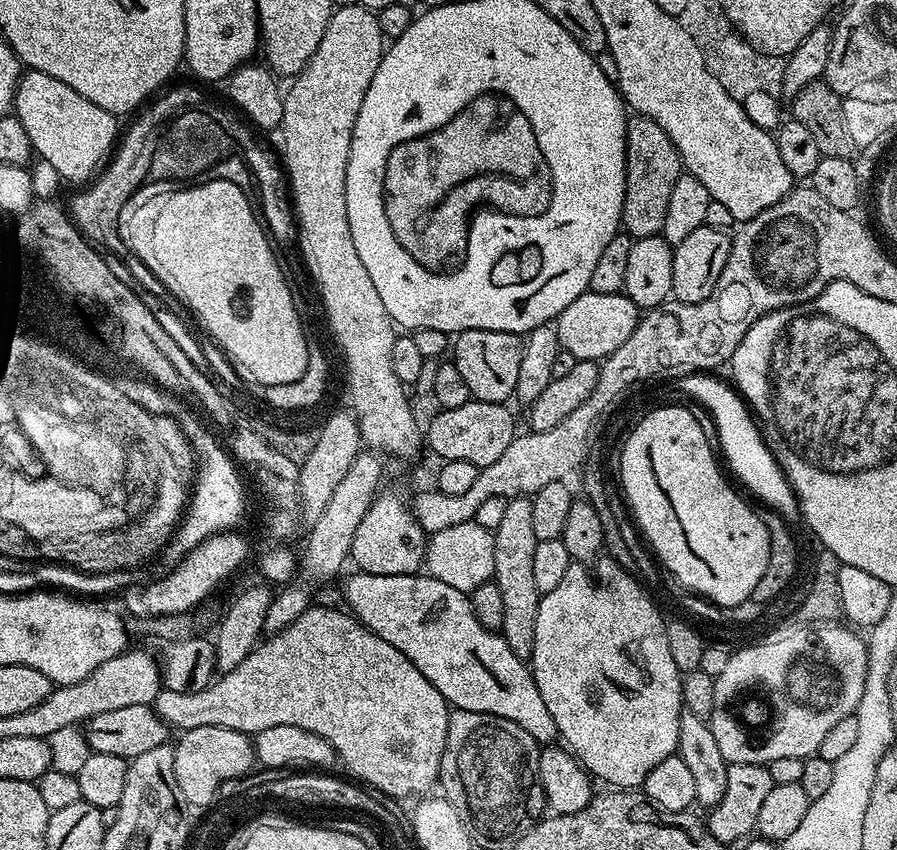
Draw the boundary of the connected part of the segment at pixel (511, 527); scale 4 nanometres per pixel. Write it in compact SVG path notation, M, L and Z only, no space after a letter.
M514 496L508 501L498 526L492 533L494 538L494 583L502 596L502 635L510 650L518 658L527 661L534 650L534 618L538 618L541 593L534 583L534 534L532 501L527 496Z

